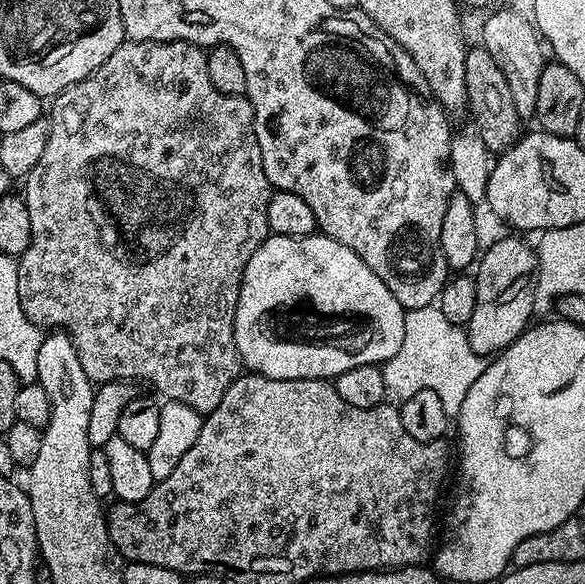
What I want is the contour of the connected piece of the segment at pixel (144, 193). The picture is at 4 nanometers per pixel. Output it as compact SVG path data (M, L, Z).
M126 40L88 78L68 86L59 96L53 97L51 104L54 105L51 108L49 105L48 108L50 122L48 144L44 146L44 154L40 154L40 162L36 162L36 166L32 166L30 173L24 177L24 184L26 184L24 199L28 206L28 218L32 218L32 238L28 242L28 250L24 250L24 254L17 257L18 293L24 314L43 330L61 330L69 336L76 346L76 358L80 358L80 366L84 366L84 374L88 374L91 384L95 386L107 384L109 380L129 380L131 382L143 380L144 383L151 384L159 392L159 394L157 393L159 397L184 402L188 406L192 406L192 410L209 414L212 410L216 410L216 406L220 406L220 398L224 398L224 390L228 390L228 386L232 386L232 382L237 380L243 371L244 365L239 360L238 351L234 345L236 302L248 258L252 258L252 254L256 254L258 247L266 241L267 236L271 235L268 226L268 202L272 189L268 182L268 174L264 174L264 162L260 158L260 142L256 142L254 133L254 111L249 100L245 96L220 94L220 90L216 90L216 86L212 86L212 78L208 78L206 52L199 45L189 44L183 40Z

